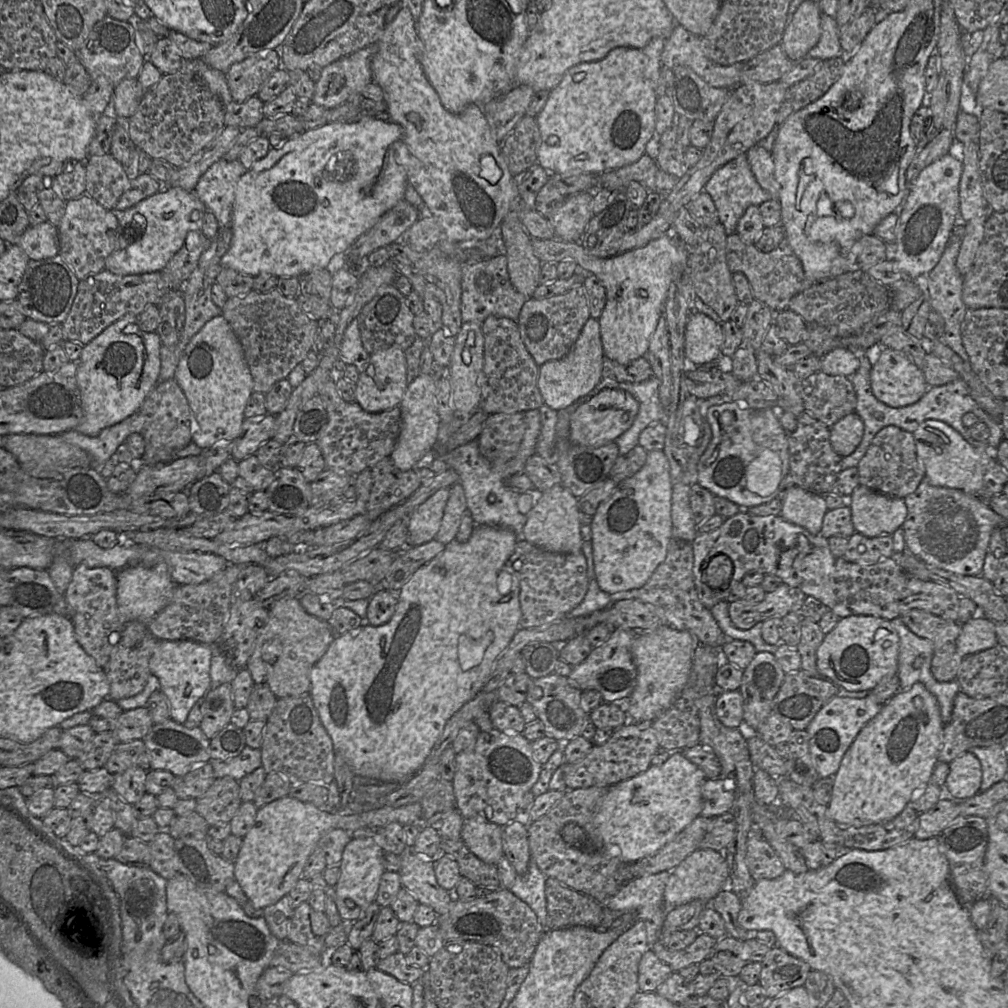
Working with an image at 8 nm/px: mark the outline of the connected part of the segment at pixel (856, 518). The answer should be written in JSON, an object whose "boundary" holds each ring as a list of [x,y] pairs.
{"boundary":[[[858,485],[847,498],[855,532],[867,537],[892,535],[902,527],[907,507],[903,498],[891,497]]]}

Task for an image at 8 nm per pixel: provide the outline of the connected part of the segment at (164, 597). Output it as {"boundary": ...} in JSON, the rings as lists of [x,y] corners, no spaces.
{"boundary":[[[165,562],[153,567],[129,566],[116,571],[117,608],[122,623],[130,621],[148,622],[159,613],[171,600],[176,584],[172,580]]]}

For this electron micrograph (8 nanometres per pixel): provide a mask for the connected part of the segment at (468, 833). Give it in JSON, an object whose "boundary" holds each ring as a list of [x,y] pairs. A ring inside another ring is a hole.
{"boundary":[[[478,818],[464,819],[461,840],[479,859],[496,865],[504,856],[502,845],[503,826]]]}

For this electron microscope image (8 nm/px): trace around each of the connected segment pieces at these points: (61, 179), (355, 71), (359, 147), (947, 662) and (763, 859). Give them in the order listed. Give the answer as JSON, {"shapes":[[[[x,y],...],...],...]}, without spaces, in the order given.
{"shapes":[[[[69,160],[52,178],[51,187],[66,202],[80,197],[86,188],[85,161]]],[[[374,43],[324,67],[316,83],[313,103],[332,109],[346,103],[373,81],[371,63],[378,50]]],[[[363,117],[353,123],[327,123],[324,126],[303,131],[289,138],[281,147],[271,148],[267,155],[257,160],[244,173],[236,184],[233,206],[232,240],[228,251],[221,258],[222,268],[232,268],[252,277],[274,275],[276,277],[299,277],[305,273],[324,269],[332,257],[344,253],[366,231],[368,231],[388,210],[404,199],[408,184],[406,168],[397,163],[395,150],[389,152],[389,146],[402,140],[404,129],[396,122]]],[[[920,609],[907,611],[901,617],[913,633],[933,642],[931,673],[934,678],[939,682],[955,680],[963,660],[956,647],[961,624]]],[[[755,826],[747,840],[746,863],[755,881],[777,878],[786,870],[779,855]]]]}

